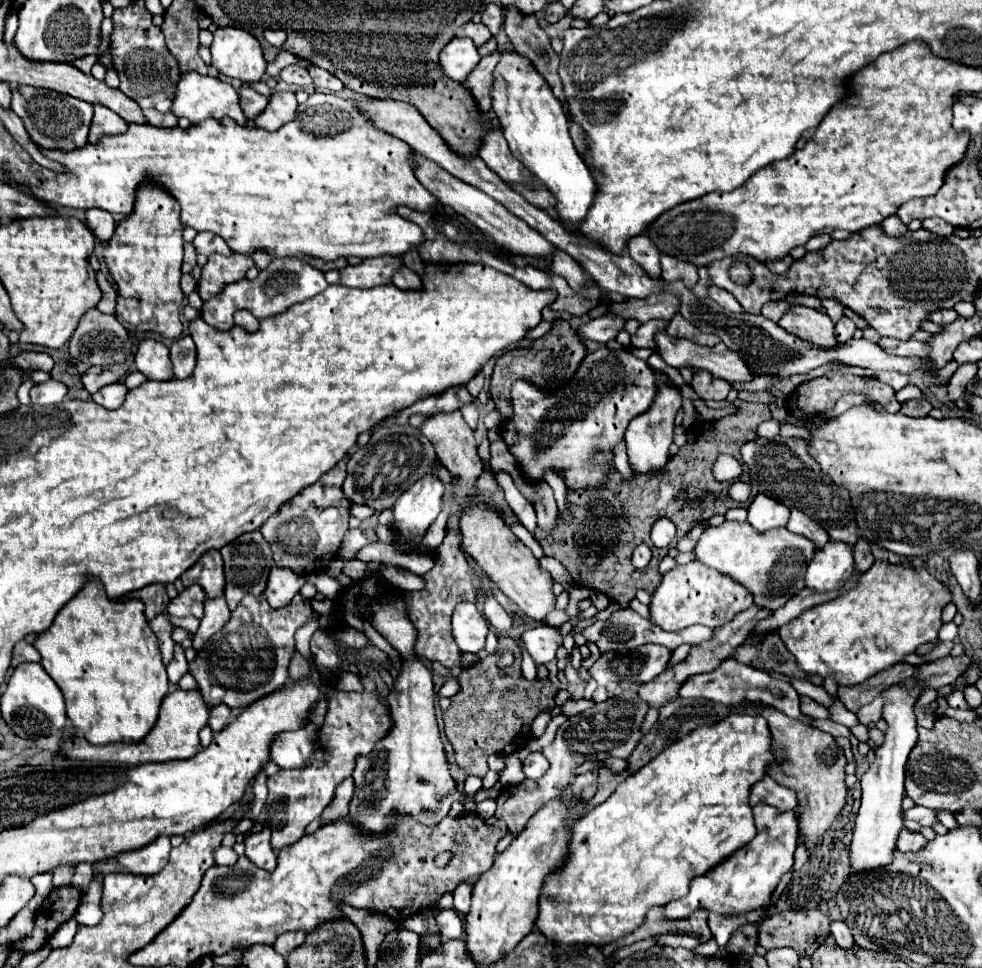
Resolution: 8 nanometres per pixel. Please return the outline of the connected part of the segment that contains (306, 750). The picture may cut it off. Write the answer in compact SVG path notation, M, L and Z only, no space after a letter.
M309 723L297 733L281 733L281 737L273 741L271 761L275 761L281 769L305 769L315 755L315 739L315 723Z

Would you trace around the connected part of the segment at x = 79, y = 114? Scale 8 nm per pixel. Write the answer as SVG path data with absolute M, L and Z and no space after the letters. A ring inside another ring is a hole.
M21 85L13 91L11 109L13 109L13 113L17 113L23 119L27 133L43 149L69 153L87 143L87 133L89 133L91 119L93 119L93 105L87 101L69 97L69 95L63 95L57 91L49 91L49 89Z

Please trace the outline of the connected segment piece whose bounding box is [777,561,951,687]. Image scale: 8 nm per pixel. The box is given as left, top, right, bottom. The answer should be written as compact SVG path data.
M875 561L869 571L863 573L857 589L843 593L841 597L807 609L801 617L793 619L789 625L777 629L783 645L795 657L801 671L809 677L819 675L821 679L833 677L837 685L853 687L865 683L869 677L877 675L883 669L903 661L907 655L927 641L937 639L937 631L943 625L941 609L951 601L949 589L937 581L927 569L911 569L903 565L893 565L885 561Z

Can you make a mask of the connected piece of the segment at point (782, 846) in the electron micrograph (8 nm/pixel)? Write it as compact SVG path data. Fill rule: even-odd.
M767 803L755 805L753 815L757 825L755 839L729 855L729 859L723 859L709 873L693 879L687 897L665 905L665 917L683 919L699 907L717 913L743 913L759 909L761 905L767 905L771 901L771 893L777 887L779 879L793 867L793 853L799 835L797 815L793 809L779 811L777 807L771 807Z

